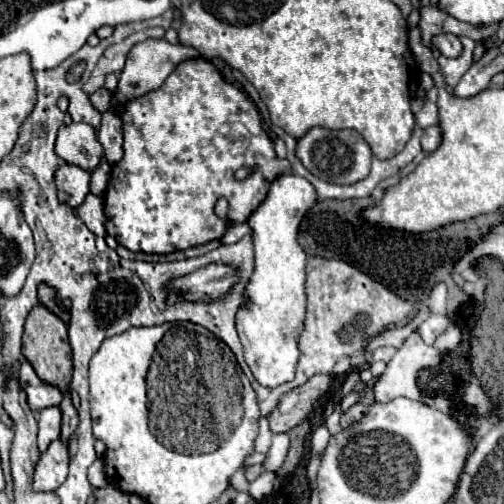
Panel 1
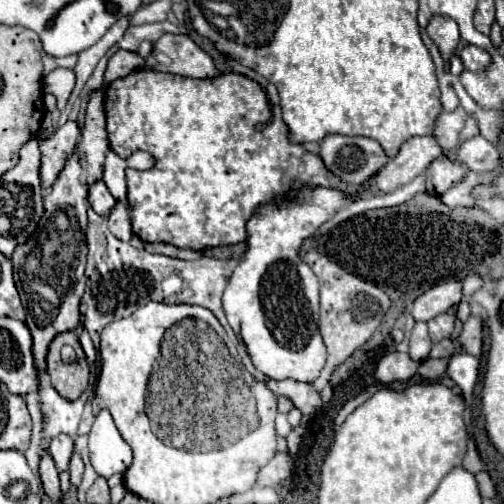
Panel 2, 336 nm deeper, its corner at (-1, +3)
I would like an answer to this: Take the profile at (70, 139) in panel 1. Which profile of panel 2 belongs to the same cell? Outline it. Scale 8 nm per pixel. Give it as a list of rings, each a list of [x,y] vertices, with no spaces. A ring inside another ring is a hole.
[[[66,121],[62,127],[58,127],[58,131],[52,137],[40,143],[42,187],[50,187],[58,179],[58,173],[66,165],[66,157],[70,157],[70,153],[74,153],[74,145],[78,145],[78,137],[80,137],[80,129],[76,121]]]

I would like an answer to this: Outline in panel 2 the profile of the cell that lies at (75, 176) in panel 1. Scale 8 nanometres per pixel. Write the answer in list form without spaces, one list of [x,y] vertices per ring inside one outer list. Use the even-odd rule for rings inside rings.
[[[96,181],[94,185],[90,185],[90,189],[88,189],[88,201],[90,201],[90,207],[98,215],[104,215],[104,217],[108,217],[112,205],[116,203],[116,199],[108,193],[104,181]]]

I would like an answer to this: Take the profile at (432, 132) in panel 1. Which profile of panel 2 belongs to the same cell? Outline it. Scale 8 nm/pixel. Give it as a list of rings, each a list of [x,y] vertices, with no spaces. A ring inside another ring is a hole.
[[[480,135],[466,139],[456,151],[456,161],[478,173],[496,169],[498,159],[500,159],[500,151],[496,149],[496,145],[492,145],[490,141],[486,141]]]

